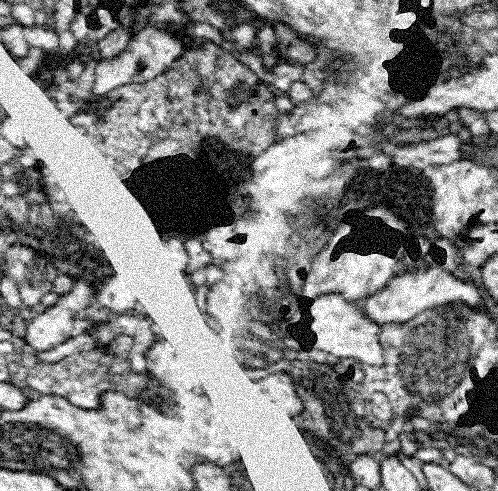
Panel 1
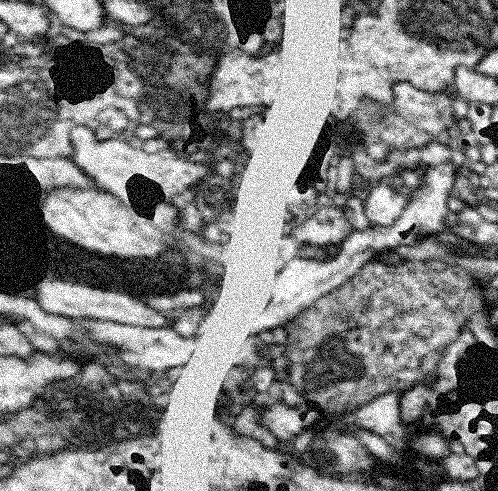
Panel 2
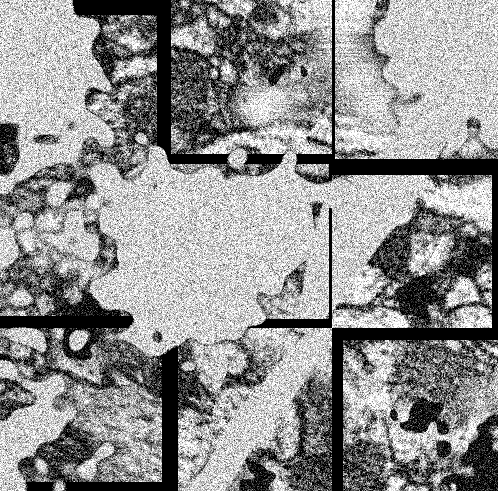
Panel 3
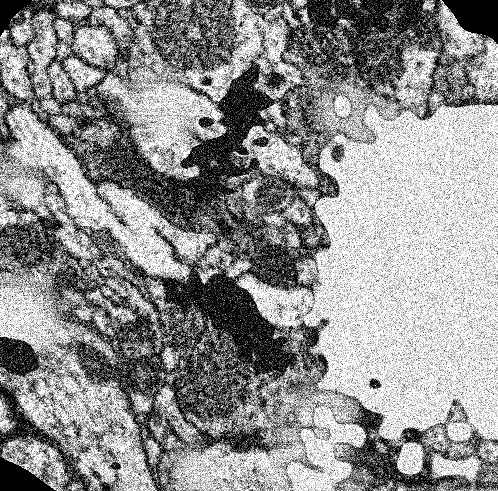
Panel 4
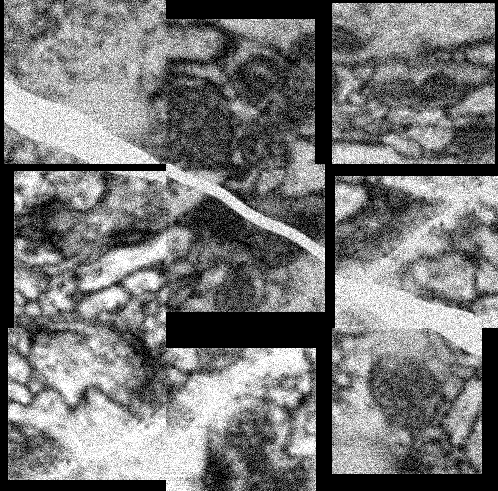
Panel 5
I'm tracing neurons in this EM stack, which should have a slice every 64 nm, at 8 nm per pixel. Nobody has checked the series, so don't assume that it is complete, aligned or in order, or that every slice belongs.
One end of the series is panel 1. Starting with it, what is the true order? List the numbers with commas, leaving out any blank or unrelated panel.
1, 2, 3, 4, 5

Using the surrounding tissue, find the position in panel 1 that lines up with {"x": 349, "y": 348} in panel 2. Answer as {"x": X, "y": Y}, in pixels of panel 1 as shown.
{"x": 213, "y": 115}

